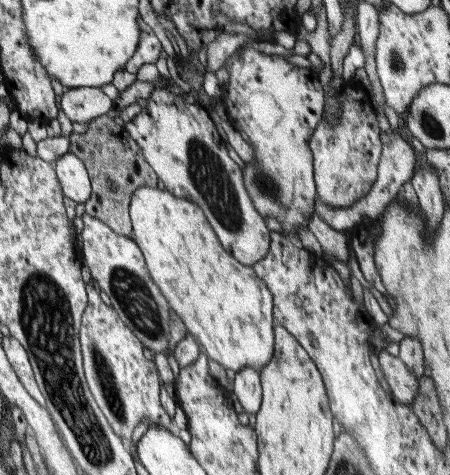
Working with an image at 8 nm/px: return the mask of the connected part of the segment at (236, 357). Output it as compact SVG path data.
M137 188L131 194L129 216L133 226L133 244L145 258L151 282L161 290L169 310L173 310L185 324L187 332L199 342L207 358L215 360L223 370L231 370L235 374L243 368L259 372L273 358L275 348L273 298L263 280L255 276L253 268L239 264L239 260L233 260L231 254L221 248L221 242L215 238L215 232L201 208L181 196L177 198L163 188Z

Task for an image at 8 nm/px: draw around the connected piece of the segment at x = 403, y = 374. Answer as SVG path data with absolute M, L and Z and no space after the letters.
M375 350L375 358L377 358L377 374L381 378L385 378L391 396L399 402L399 404L409 404L411 396L415 394L417 388L417 380L413 378L413 374L405 368L405 364L399 360L399 356L391 356L387 354L387 350L377 352Z

